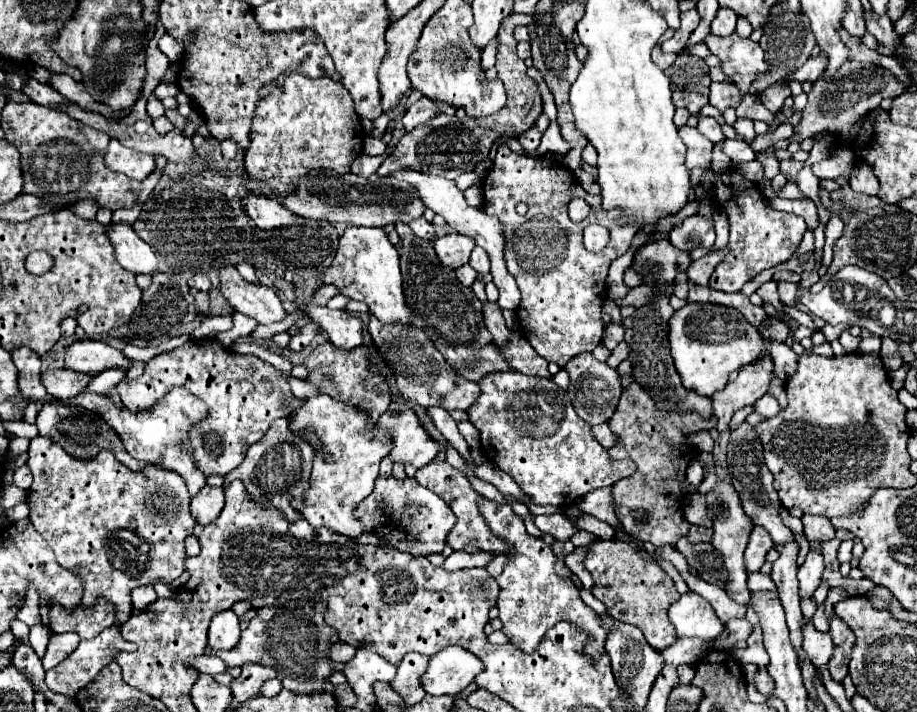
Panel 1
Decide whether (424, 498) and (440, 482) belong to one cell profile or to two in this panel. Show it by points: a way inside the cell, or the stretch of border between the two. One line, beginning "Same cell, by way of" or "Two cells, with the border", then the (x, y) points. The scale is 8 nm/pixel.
Two cells, with the border (415, 478), (420, 485), (431, 489), (438, 497), (441, 497), (444, 503), (454, 512), (456, 524), (447, 536), (447, 544)

